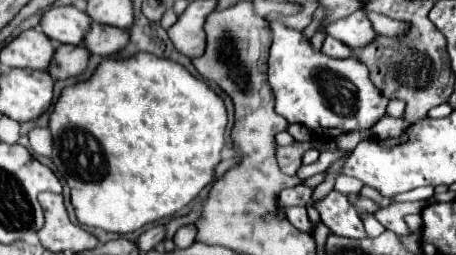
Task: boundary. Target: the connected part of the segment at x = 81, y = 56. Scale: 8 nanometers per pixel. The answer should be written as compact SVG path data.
M59 45L55 49L53 63L49 65L49 75L53 79L67 79L77 77L87 67L89 51L81 45Z

